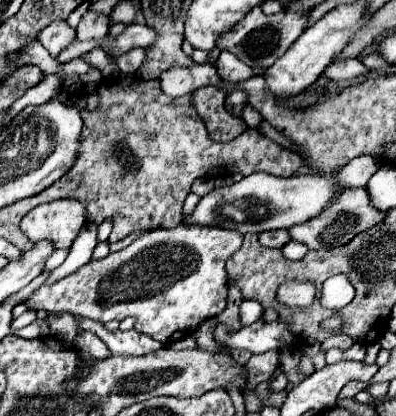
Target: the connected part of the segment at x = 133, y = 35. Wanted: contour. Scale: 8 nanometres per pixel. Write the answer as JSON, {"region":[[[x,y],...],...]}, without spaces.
{"region":[[[131,23],[127,25],[127,29],[115,39],[115,41],[107,41],[103,39],[101,43],[109,43],[113,49],[113,57],[121,55],[133,47],[151,47],[157,41],[157,31],[151,29],[149,25],[139,25],[139,23]]]}

